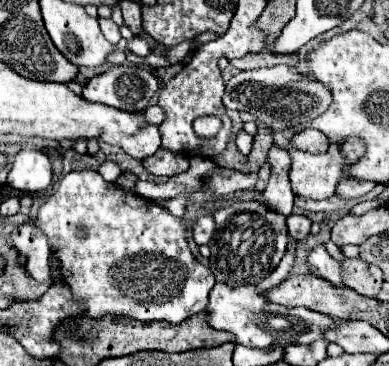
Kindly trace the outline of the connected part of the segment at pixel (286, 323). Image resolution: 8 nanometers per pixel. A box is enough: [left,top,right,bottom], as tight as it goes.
[207,244,337,348]

